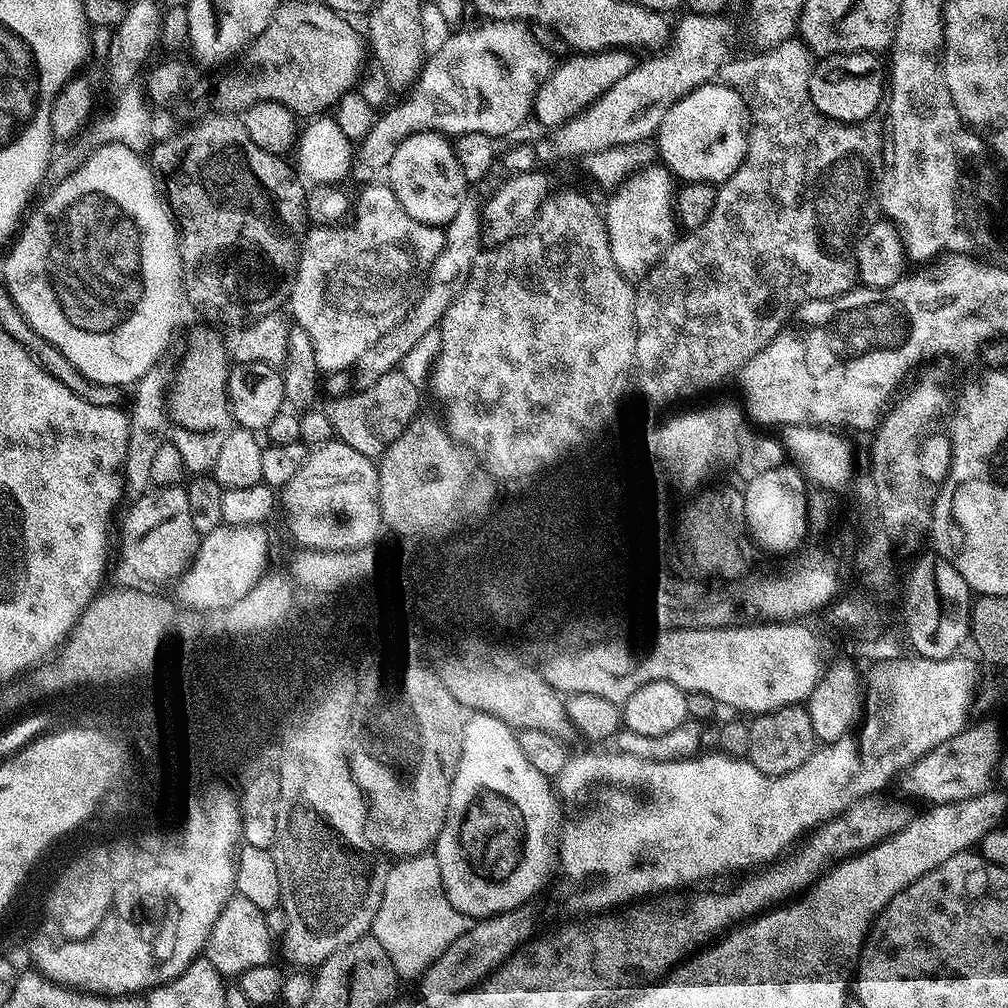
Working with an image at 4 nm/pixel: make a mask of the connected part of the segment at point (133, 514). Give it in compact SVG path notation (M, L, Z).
M149 487L137 500L127 506L124 525L120 528L120 556L124 564L140 580L152 586L164 586L183 576L196 557L201 536L194 530L190 518L190 505L186 498L187 487Z

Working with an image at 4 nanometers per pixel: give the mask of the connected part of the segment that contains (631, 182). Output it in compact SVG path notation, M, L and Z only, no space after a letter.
M652 166L640 175L624 181L604 212L610 238L610 254L618 270L636 282L648 275L650 269L678 239L678 221L674 211L674 177L663 166Z

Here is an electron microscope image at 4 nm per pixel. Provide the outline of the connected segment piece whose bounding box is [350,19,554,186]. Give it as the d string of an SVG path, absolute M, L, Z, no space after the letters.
M513 19L480 23L484 24L446 37L441 42L440 49L425 59L420 75L411 85L412 93L402 104L396 105L389 112L381 111L377 115L374 126L370 126L370 134L366 134L366 138L359 141L358 147L352 153L350 176L351 179L357 180L357 185L371 184L377 178L383 177L388 171L390 158L394 158L394 150L398 150L400 143L416 132L431 130L449 138L462 134L486 134L493 138L501 138L500 136L508 136L511 132L518 131L527 120L530 120L536 91L552 72L554 60L536 45L531 32L533 29L523 21Z

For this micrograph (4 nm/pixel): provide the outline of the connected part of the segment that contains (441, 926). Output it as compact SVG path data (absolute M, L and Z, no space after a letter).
M421 854L401 859L395 864L398 865L392 869L389 867L384 877L382 902L378 906L378 914L374 918L370 932L389 954L399 979L404 982L406 980L419 981L425 970L438 958L442 958L442 954L446 954L449 946L458 938L462 938L462 934L466 934L470 920L446 898L442 874L435 855Z

